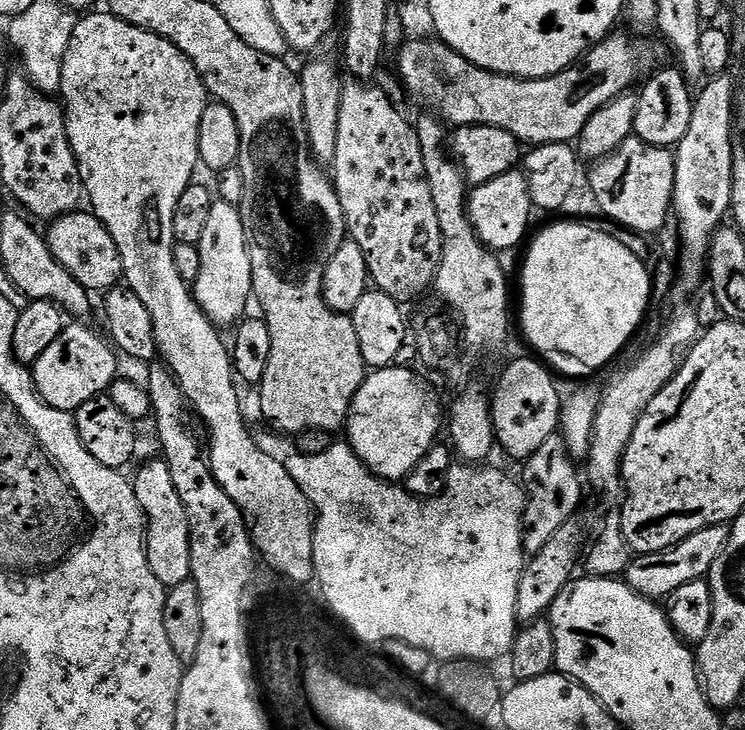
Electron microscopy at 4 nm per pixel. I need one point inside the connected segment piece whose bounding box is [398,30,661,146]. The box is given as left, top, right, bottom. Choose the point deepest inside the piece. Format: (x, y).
(552, 110)

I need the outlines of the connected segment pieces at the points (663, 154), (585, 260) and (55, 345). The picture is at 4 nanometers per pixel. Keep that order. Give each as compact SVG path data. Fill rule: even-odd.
M633 134L608 156L595 161L591 168L588 184L592 187L592 196L611 223L629 232L649 234L648 232L658 231L663 226L664 219L669 219L673 207L672 191L675 189L675 159L669 149L642 142Z
M552 224L544 228L536 237L531 237L527 245L528 257L524 260L524 305L520 308L520 320L524 323L524 336L533 344L533 349L539 353L544 348L558 347L564 351L572 352L573 356L579 356L588 364L596 364L600 369L608 366L608 363L623 350L628 344L628 339L636 332L636 327L644 320L644 311L648 308L648 299L652 296L652 280L648 277L648 264L639 260L622 244L615 236L604 232L603 227L591 228L588 224Z
M72 322L42 350L36 363L31 365L32 381L40 397L50 406L58 410L66 410L75 414L82 406L82 402L90 402L90 398L103 396L117 379L115 347L103 335L99 336L92 328L87 328L87 323Z

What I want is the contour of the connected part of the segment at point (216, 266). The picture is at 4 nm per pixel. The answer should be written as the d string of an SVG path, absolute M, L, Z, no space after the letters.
M222 199L213 203L206 230L202 230L198 238L198 259L200 269L194 281L194 295L200 309L217 326L235 325L245 315L244 307L248 300L250 304L253 299L250 254L246 250L246 234L242 230L242 218L237 205L227 204Z

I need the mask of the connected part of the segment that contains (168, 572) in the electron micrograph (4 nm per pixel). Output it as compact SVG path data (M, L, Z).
M153 458L141 463L138 468L140 469L134 475L134 487L146 521L150 570L154 570L154 578L158 578L158 582L162 582L165 589L169 590L192 579L190 526L186 510L182 506L182 498L178 498L174 478L170 478L168 463L164 459Z

